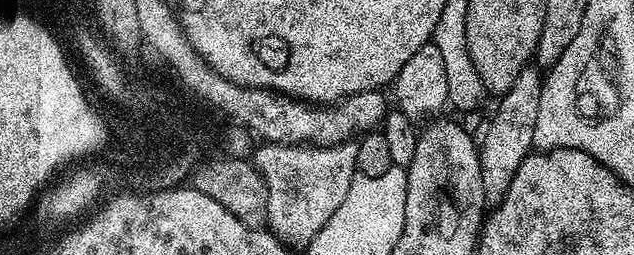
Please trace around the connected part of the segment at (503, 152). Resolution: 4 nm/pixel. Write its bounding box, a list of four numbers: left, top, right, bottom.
[479,64,542,195]

